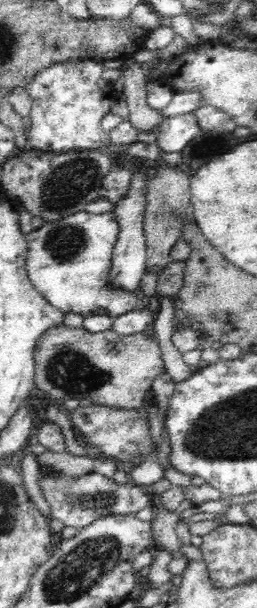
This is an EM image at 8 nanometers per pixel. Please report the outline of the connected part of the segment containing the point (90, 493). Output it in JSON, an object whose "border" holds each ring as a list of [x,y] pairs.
{"border":[[[43,467],[38,484],[50,506],[51,520],[58,520],[65,527],[69,526],[79,531],[99,518],[115,515],[135,515],[141,508],[152,504],[149,501],[150,491],[148,487],[137,485],[130,480],[126,484],[117,485],[114,479],[107,478],[94,471],[81,476],[69,476],[65,473],[53,475],[53,473],[49,473],[50,470],[49,467]]]}

